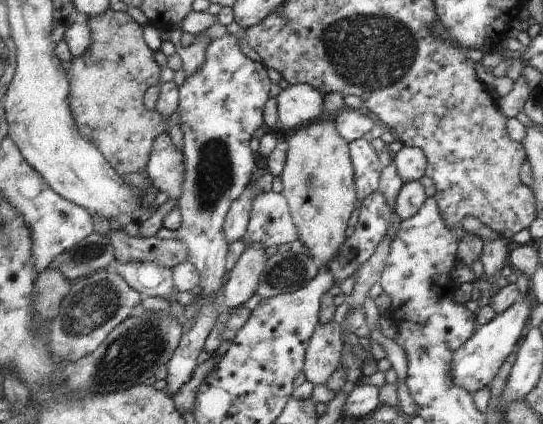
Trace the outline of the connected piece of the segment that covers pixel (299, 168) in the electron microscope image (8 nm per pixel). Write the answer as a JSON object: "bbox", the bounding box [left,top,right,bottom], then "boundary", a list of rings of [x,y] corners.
{"bbox":[282,115,358,264],"boundary":[[[323,115],[315,122],[300,127],[289,139],[290,148],[285,171],[282,175],[283,193],[288,197],[296,224],[300,227],[301,241],[309,248],[311,255],[321,264],[328,264],[335,258],[340,258],[341,250],[348,243],[347,231],[349,221],[357,209],[358,185],[356,164],[353,163],[352,147],[341,135],[336,124],[336,116]]]}

